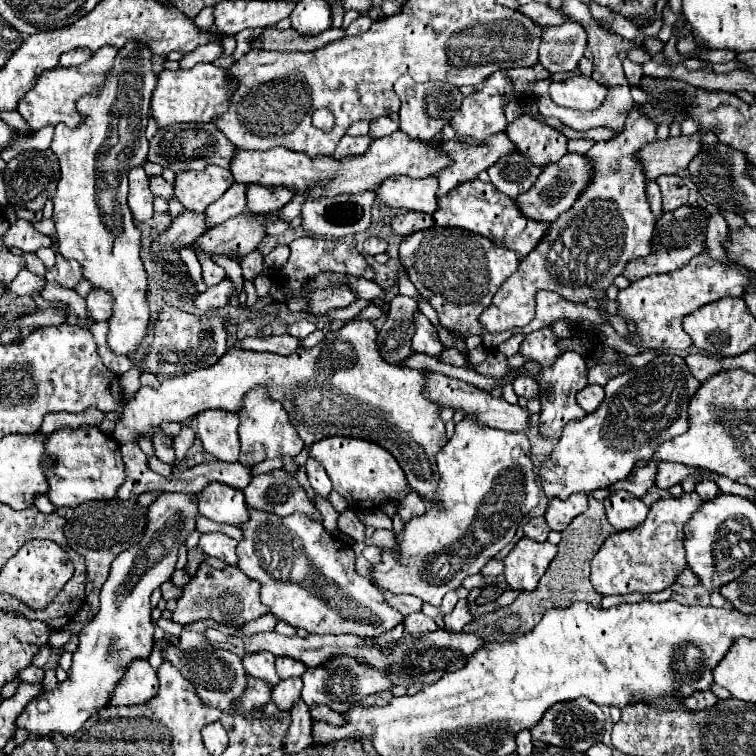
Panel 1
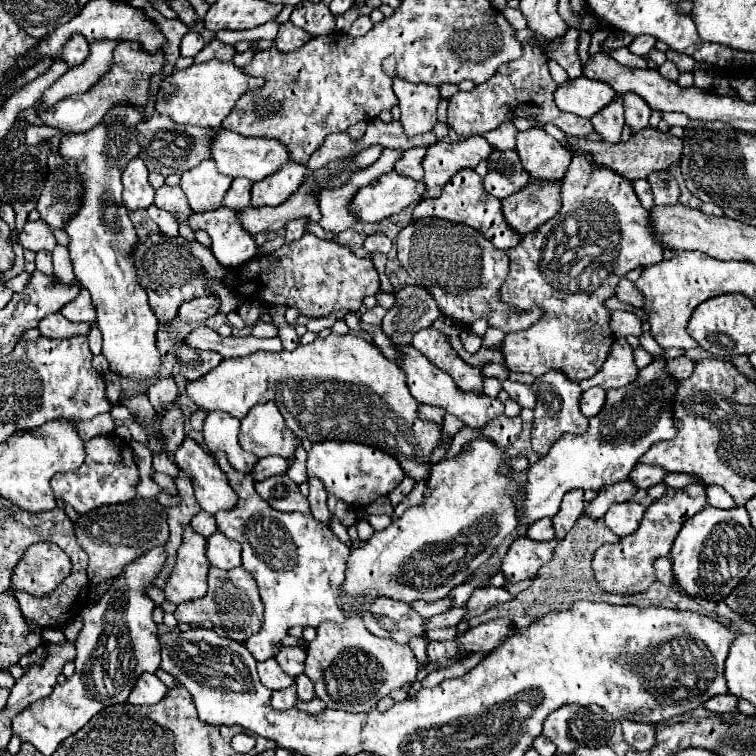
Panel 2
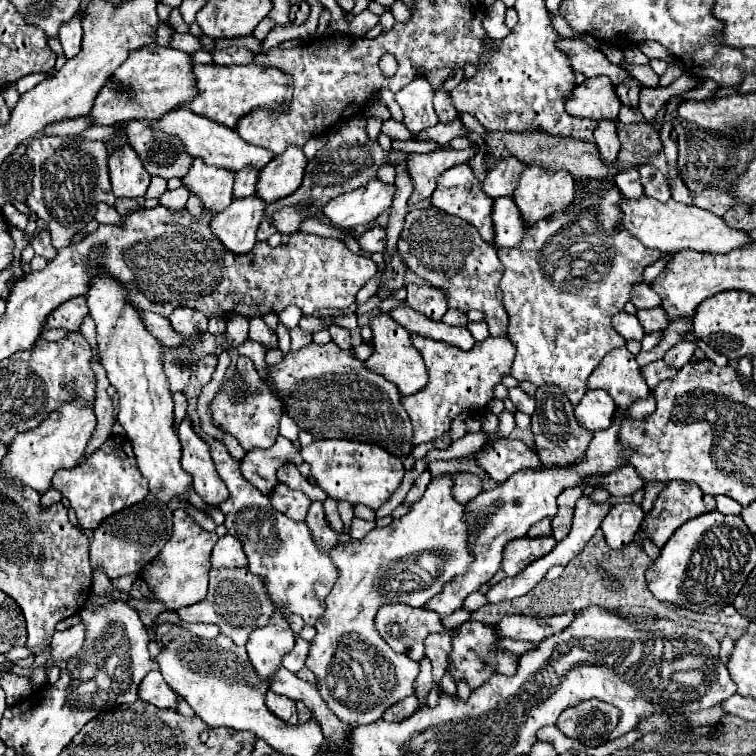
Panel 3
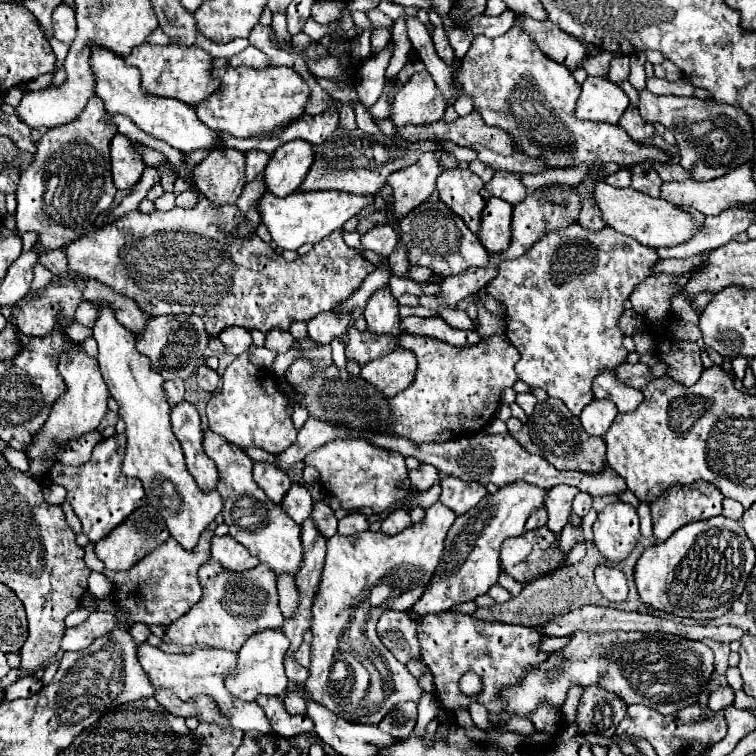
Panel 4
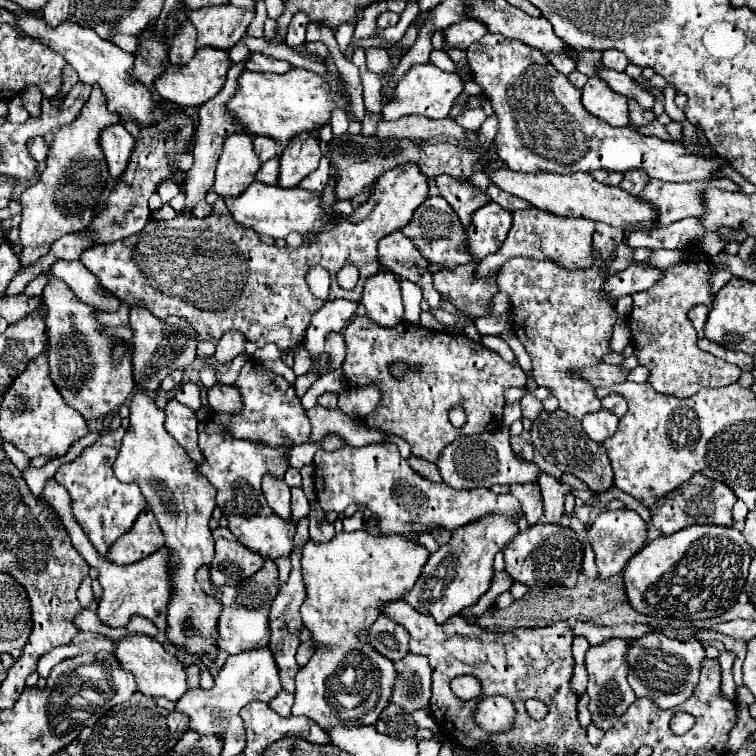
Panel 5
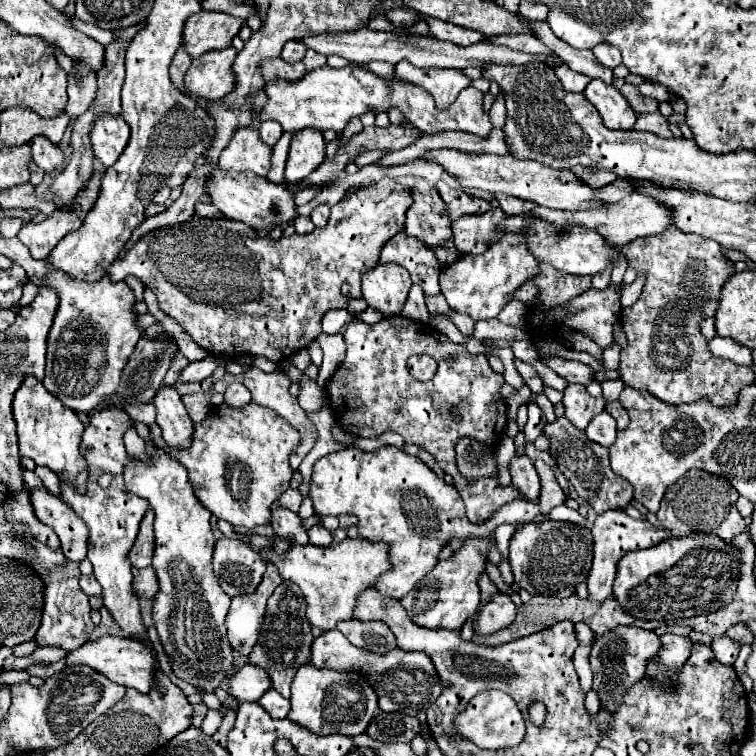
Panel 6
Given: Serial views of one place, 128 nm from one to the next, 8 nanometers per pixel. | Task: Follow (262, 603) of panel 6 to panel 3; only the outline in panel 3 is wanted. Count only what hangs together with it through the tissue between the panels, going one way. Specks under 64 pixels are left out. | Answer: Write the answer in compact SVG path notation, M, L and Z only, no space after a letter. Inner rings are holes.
M246 568L240 570L210 570L210 590L208 596L192 606L180 608L178 616L184 622L212 622L220 626L220 632L234 640L234 644L244 646L250 632L260 626L266 626L272 616L272 602L266 596L264 584L258 576L248 572ZM246 628L246 630L242 630Z

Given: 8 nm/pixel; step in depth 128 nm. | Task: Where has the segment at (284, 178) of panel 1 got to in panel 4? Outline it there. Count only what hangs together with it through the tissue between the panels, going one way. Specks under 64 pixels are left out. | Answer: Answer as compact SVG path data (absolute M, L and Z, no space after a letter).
M92 46L90 64L96 72L96 94L104 100L106 112L130 116L134 120L134 124L138 128L142 128L146 134L168 142L172 148L180 150L182 154L184 152L196 152L196 150L212 150L212 148L220 150L220 148L224 148L218 132L212 132L212 128L202 124L198 120L198 116L194 114L192 106L188 106L180 100L172 100L172 98L142 94L140 92L138 68L124 64L124 60L120 56L116 56L114 52Z

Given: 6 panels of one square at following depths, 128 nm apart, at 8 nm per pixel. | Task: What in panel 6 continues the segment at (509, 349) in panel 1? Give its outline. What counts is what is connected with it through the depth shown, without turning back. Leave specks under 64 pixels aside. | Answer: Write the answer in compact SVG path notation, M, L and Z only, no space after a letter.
M398 232L384 244L380 262L404 266L412 282L424 288L426 296L440 294L440 286L438 286L440 264L434 256L434 250L424 246L420 240L406 236L406 232Z

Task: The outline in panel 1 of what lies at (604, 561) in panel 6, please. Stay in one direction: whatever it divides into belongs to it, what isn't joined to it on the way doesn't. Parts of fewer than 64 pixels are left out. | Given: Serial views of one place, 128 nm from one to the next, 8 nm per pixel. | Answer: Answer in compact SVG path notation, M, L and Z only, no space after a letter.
M624 490L612 492L604 500L604 506L606 506L608 520L616 530L636 528L638 524L644 522L646 514L648 514L648 506L640 498L632 496L630 492L624 492Z

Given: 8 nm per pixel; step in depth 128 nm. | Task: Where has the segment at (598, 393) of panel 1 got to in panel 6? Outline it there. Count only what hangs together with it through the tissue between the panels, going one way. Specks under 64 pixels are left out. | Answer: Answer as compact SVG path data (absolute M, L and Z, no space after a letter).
M602 412L598 416L592 418L592 422L586 428L586 436L592 442L598 442L600 446L610 446L616 440L616 420L612 420L612 416L608 412Z

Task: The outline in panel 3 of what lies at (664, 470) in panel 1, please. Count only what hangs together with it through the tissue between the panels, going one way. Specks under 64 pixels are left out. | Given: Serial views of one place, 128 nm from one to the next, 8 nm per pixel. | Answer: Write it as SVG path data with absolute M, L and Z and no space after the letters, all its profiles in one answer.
M626 464L624 468L604 476L604 478L598 478L598 480L592 480L590 486L596 486L596 488L604 488L610 492L610 496L626 496L626 494L634 494L636 490L644 488L644 480L640 480L636 468L632 468L630 464Z

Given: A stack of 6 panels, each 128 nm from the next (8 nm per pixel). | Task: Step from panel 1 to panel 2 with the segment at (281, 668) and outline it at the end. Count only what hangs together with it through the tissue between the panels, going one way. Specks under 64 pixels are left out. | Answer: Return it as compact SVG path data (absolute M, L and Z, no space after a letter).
M292 646L292 648L282 648L278 654L276 654L276 662L280 664L280 668L296 678L298 674L304 672L304 660L306 660L306 650L300 648L300 646Z

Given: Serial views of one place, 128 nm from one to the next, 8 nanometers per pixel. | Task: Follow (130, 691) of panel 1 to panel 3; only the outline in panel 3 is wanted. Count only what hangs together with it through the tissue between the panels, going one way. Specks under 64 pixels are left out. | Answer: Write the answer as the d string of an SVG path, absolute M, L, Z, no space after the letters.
M150 672L142 680L138 698L154 704L158 708L176 708L176 694L172 692L172 688L168 688L168 684L160 676L160 672Z

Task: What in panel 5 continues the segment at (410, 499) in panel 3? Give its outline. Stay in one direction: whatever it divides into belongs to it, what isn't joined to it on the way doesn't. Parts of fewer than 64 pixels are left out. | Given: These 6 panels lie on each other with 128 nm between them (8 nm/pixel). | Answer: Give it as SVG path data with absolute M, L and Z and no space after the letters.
M410 456L410 458L408 458L408 464L410 464L410 468L416 470L422 478L426 478L426 480L430 480L430 482L442 482L442 476L438 474L438 470L436 470L436 466L434 466L432 462L426 462L426 460L422 460L422 458Z

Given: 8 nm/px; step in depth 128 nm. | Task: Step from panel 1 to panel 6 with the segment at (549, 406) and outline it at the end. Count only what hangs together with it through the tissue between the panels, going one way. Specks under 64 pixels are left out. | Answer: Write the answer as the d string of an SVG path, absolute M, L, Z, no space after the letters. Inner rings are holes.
M556 418L554 422L548 422L544 426L542 436L548 438L550 442L550 456L556 460L558 470L568 478L568 482L574 486L580 498L584 498L596 514L602 514L606 510L620 510L632 500L632 486L620 478L618 474L612 472L610 462L608 462L608 448L590 442L584 434L584 430L578 430L568 418ZM588 440L588 444L586 444Z

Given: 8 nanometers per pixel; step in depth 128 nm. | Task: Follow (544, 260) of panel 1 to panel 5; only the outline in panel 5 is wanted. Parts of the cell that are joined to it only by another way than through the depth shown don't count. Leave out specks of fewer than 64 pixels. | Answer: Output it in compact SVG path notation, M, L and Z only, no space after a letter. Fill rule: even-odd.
M604 50L602 52L602 62L604 62L606 68L616 70L616 72L624 72L624 68L628 66L628 58L618 50ZM626 240L614 248L612 264L604 264L596 248L592 254L592 268L580 268L576 272L560 268L554 260L512 258L496 276L498 290L510 296L512 328L532 360L534 382L538 386L546 386L552 396L558 398L560 408L578 420L582 420L584 414L600 410L600 400L596 396L596 388L588 384L588 380L574 376L570 370L596 366L612 352L610 338L618 312L604 292L604 280L634 262L634 250Z

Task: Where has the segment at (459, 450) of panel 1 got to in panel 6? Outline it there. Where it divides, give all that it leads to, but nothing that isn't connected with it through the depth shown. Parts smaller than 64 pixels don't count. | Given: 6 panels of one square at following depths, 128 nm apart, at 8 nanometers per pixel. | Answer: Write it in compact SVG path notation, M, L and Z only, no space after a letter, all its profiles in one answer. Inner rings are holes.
M346 538L338 544L330 546L292 546L284 558L276 556L272 550L264 550L262 558L266 562L274 562L284 580L290 580L300 586L306 600L306 620L320 630L334 630L338 622L352 620L352 612L356 606L356 596L364 592L364 588L374 588L376 580L392 570L392 562L388 556L388 544L370 542L364 538ZM302 664L292 682L292 708L288 718L306 726L314 734L342 734L342 736L356 736L366 732L374 712L378 710L376 692L364 676L356 670L348 672L332 672L328 668L316 668L312 664Z

